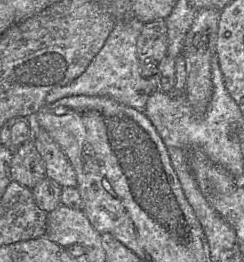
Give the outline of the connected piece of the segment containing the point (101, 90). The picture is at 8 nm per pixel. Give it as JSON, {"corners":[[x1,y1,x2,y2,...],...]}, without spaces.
{"corners":[[130,16,118,20,85,71,67,85,53,88,46,95,46,103,50,104,64,97,78,95,103,96,144,111,147,100,156,87,152,81,143,76,137,56,137,40,143,26,143,22]]}

